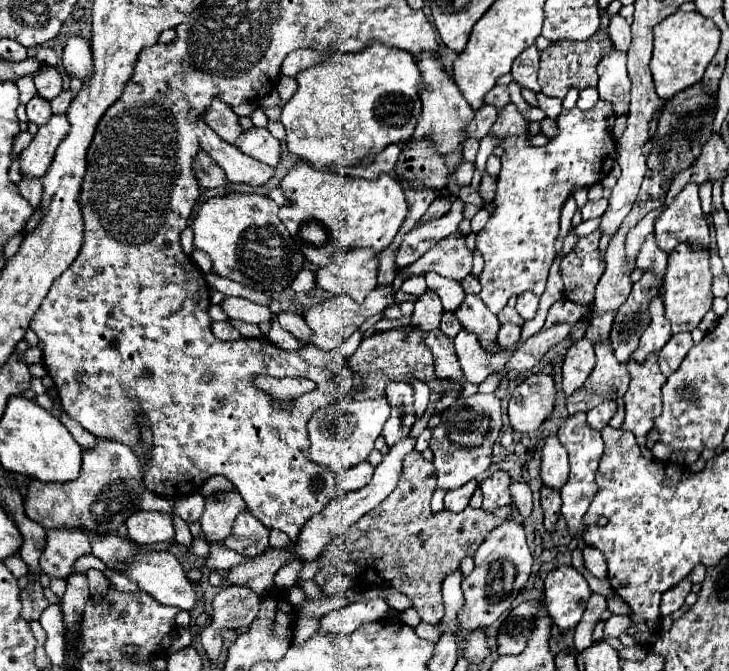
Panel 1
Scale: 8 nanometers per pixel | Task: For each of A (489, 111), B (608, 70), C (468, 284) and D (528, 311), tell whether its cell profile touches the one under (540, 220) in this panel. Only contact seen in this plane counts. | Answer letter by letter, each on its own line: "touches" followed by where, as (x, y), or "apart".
A: touches (494, 123)
B: touches (607, 103)
C: touches (480, 285)
D: touches (529, 291)

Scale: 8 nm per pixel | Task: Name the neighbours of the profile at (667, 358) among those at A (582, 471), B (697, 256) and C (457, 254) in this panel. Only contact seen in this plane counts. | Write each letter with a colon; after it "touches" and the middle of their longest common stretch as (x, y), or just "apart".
A: apart
B: touches (681, 332)
C: apart

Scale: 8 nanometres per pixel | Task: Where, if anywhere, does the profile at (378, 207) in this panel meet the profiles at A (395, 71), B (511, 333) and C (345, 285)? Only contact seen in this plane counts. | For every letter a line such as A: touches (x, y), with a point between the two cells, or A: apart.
A: touches (314, 166)
B: apart
C: touches (350, 249)

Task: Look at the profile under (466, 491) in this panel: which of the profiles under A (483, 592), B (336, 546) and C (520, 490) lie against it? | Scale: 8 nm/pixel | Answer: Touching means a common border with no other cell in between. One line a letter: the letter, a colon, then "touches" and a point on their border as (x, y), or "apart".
A: apart
B: touches (455, 512)
C: apart

